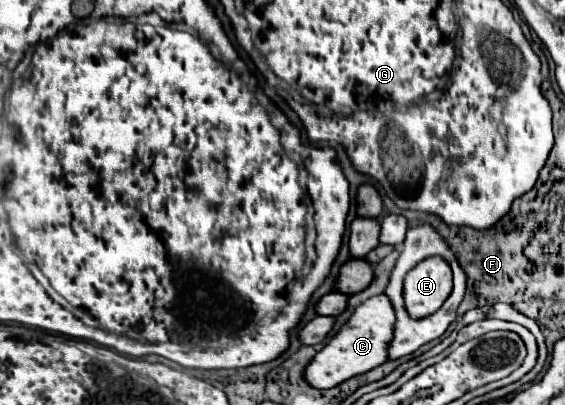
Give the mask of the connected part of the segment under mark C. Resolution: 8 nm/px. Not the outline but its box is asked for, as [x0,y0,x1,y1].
[304,293,394,389]

